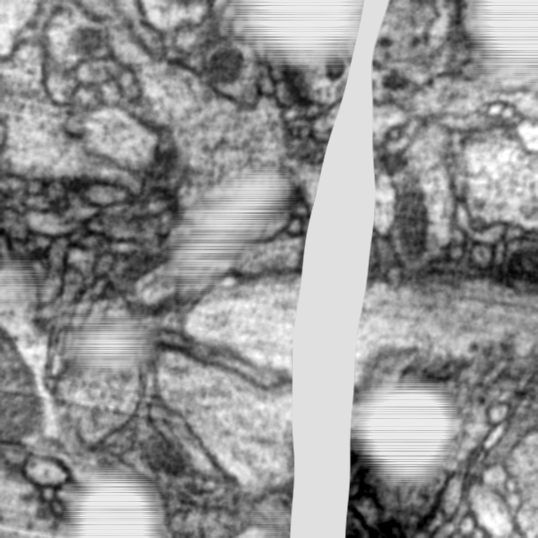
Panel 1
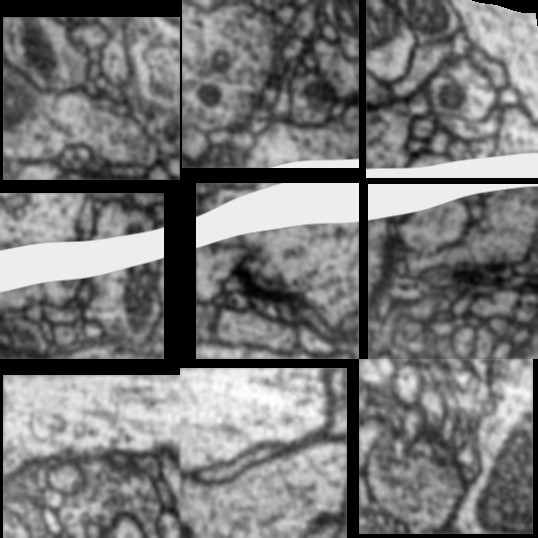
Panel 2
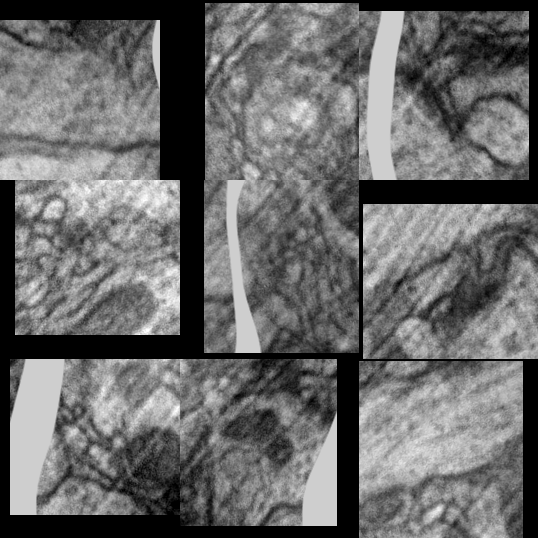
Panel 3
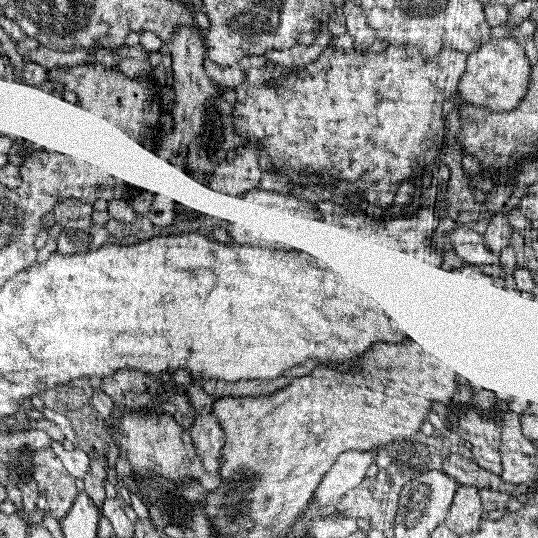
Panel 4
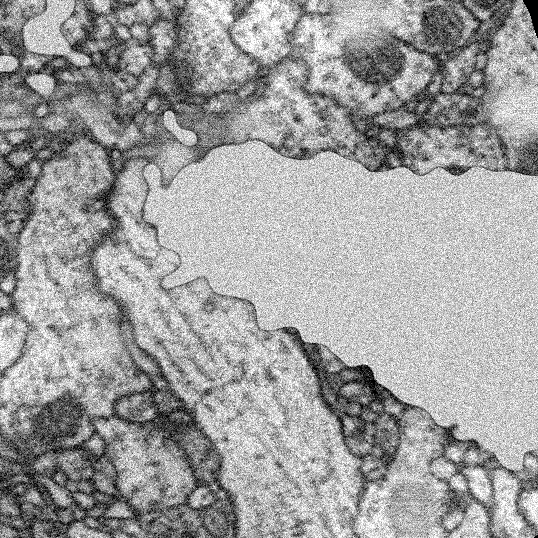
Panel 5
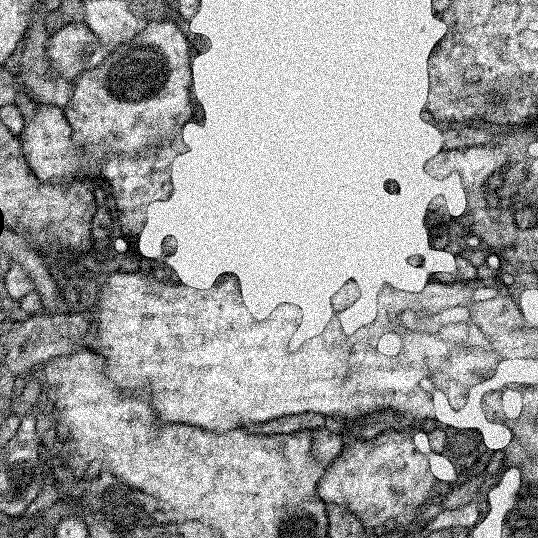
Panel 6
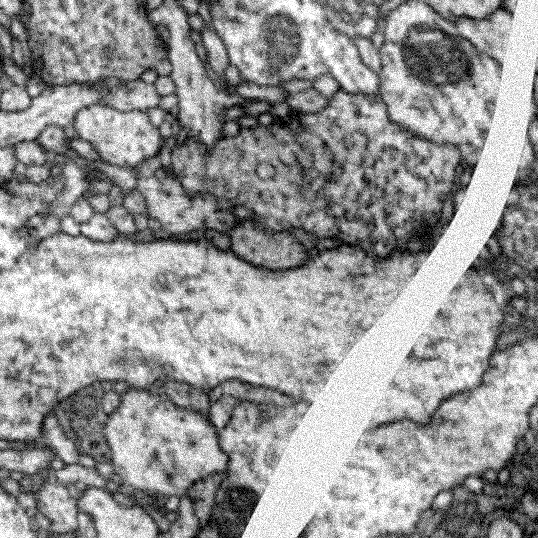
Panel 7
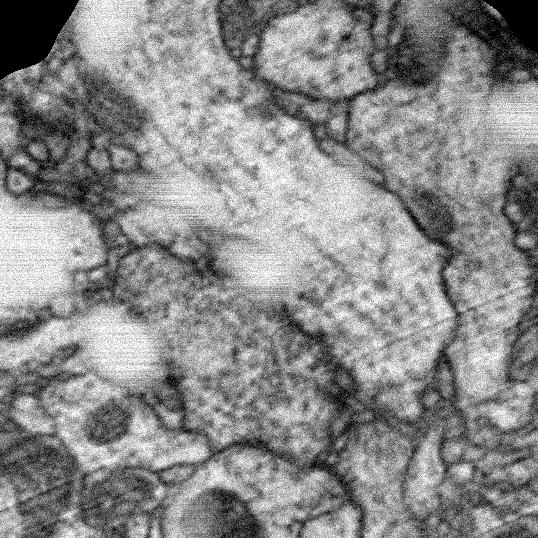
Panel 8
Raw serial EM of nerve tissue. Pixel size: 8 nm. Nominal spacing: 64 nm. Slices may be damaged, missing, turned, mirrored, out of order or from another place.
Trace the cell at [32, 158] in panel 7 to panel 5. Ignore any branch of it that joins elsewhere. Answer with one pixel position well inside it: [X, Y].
[476, 478]

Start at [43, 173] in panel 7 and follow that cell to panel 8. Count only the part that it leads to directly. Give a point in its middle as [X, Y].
[36, 150]

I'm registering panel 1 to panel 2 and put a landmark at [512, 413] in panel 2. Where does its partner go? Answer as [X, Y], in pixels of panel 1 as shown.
[13, 328]

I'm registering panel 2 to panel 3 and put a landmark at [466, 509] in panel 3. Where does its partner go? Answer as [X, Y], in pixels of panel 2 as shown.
[92, 306]

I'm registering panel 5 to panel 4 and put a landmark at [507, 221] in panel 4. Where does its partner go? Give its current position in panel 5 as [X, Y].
[133, 96]

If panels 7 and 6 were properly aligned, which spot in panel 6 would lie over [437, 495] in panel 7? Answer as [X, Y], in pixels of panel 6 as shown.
[145, 495]

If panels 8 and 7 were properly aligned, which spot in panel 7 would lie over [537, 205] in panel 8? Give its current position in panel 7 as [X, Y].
[457, 520]

